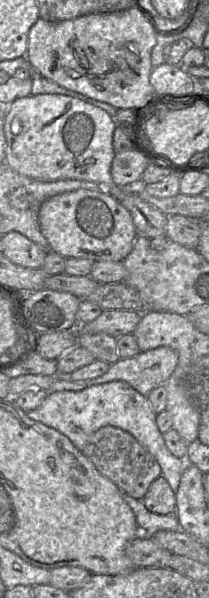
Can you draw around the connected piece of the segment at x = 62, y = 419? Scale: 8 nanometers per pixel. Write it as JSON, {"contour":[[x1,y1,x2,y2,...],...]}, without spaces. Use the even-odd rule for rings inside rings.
{"contour":[[116,380,92,385,81,391,51,391,44,402,38,408,28,411,27,415,67,436,80,451,91,435,101,427,111,425,129,432,156,459,162,476,174,492,177,491,181,476,187,468,186,459,180,459,168,450,156,423,157,414,148,398,126,381]]}

